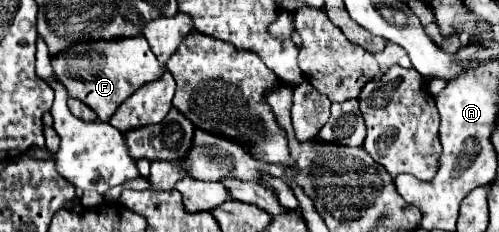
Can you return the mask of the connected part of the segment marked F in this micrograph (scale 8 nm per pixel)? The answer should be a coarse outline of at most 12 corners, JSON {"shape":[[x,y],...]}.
{"shape":[[142,35],[98,43],[70,97],[110,119],[164,67]]}

